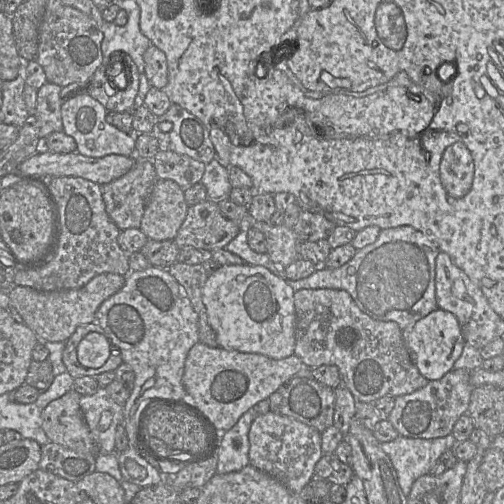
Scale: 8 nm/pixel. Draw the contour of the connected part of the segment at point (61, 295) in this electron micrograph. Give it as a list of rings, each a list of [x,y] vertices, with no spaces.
[[[103,273],[93,277],[81,288],[52,292],[16,286],[8,295],[9,305],[17,310],[23,323],[35,333],[39,342],[65,342],[79,326],[95,321],[100,305],[123,287],[125,279],[126,276]]]

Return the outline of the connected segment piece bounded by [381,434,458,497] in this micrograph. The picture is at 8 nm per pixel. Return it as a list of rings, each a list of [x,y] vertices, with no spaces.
[[[452,434],[441,438],[419,439],[399,435],[395,440],[381,444],[382,449],[390,457],[397,472],[399,485],[406,497],[409,496],[413,483],[421,476],[429,474],[439,457],[458,443]]]

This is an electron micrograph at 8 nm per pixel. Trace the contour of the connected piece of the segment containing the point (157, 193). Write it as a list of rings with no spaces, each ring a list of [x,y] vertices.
[[[157,179],[139,227],[148,239],[156,241],[175,239],[189,207],[184,191],[173,180]]]

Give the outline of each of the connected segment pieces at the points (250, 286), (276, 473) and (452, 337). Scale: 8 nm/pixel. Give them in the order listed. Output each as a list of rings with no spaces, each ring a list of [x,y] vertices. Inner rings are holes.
[[[222,265],[212,271],[202,289],[208,323],[219,347],[283,359],[295,350],[295,308],[293,288],[285,278],[261,265]]]
[[[272,411],[258,415],[248,432],[249,464],[281,481],[293,494],[315,475],[315,465],[324,455],[321,433],[315,428]]]
[[[439,308],[402,330],[402,338],[419,372],[428,381],[439,380],[450,372],[465,345],[456,316]]]

